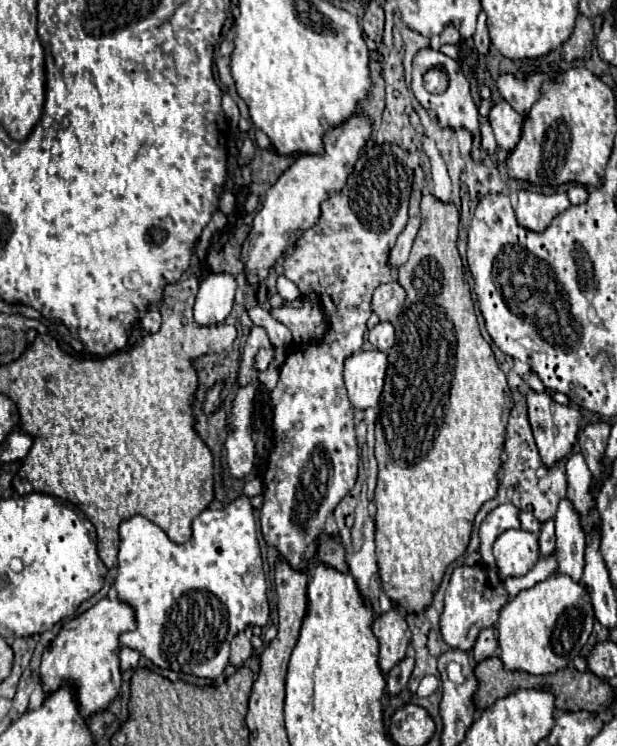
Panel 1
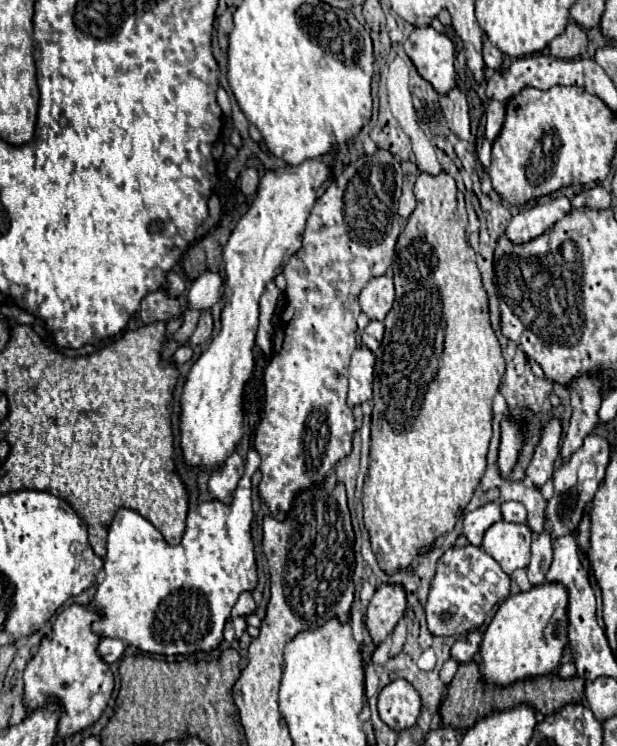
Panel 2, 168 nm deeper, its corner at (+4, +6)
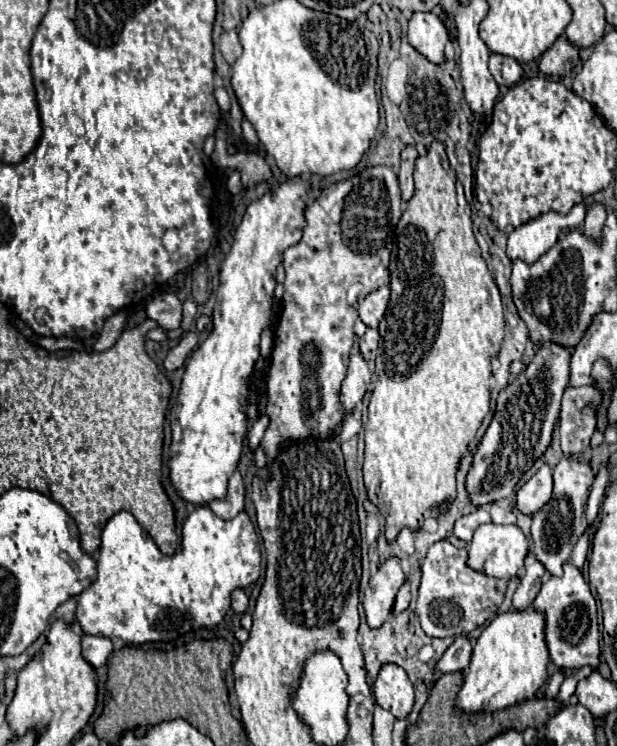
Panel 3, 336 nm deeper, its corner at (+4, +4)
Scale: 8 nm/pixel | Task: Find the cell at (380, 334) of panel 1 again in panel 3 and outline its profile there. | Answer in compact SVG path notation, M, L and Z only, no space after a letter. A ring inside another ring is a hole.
M366 329L366 333L360 337L360 353L364 355L364 359L366 359L366 361L376 359L378 343L380 343L378 329Z

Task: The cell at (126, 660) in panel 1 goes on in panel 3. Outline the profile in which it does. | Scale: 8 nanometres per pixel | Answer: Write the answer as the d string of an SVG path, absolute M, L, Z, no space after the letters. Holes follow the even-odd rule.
M92 635L82 637L82 655L94 667L106 665L112 651L114 651L114 645L106 637L92 637Z

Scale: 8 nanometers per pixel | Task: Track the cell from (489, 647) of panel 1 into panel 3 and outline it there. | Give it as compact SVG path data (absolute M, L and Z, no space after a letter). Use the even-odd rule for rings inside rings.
M456 637L454 643L446 649L442 659L436 663L436 669L442 673L454 673L464 671L472 657L472 645L466 637Z

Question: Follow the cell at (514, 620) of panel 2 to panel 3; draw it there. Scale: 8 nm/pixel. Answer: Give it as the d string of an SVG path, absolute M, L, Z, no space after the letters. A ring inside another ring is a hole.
M532 607L524 611L506 611L478 637L472 661L464 673L464 685L458 693L456 705L464 711L498 711L518 701L530 699L548 679L550 655L544 639L546 615Z

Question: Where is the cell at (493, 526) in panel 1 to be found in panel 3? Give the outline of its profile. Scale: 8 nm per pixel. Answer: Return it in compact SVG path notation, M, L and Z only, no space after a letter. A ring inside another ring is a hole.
M480 507L480 509L476 509L474 513L460 517L460 519L456 521L456 525L454 525L454 535L456 535L458 539L462 539L462 541L468 543L468 541L472 539L472 535L474 535L476 527L480 527L482 523L492 523L492 519L490 519L490 515L488 515L488 507Z

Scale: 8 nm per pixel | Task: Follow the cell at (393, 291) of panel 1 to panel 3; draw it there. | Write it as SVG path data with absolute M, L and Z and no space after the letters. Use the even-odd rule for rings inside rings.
M384 285L384 287L368 293L364 297L364 301L358 303L358 313L360 313L360 319L366 323L366 327L374 327L374 329L378 327L380 319L384 317L388 299L390 299L390 287Z

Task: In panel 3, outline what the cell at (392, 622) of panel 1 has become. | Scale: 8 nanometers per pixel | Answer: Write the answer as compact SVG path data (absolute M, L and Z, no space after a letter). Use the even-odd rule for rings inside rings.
M392 557L380 569L372 575L370 585L364 593L364 611L366 611L366 621L372 629L380 627L386 617L392 613L398 589L406 581L406 575L400 567L400 559Z

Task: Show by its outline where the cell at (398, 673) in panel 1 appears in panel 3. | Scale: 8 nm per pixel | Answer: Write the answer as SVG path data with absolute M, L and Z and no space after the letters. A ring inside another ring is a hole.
M406 581L406 583L402 585L402 589L398 591L398 597L396 597L396 605L394 605L394 613L402 613L402 611L406 611L406 609L408 609L408 605L410 605L410 600L410 583Z

